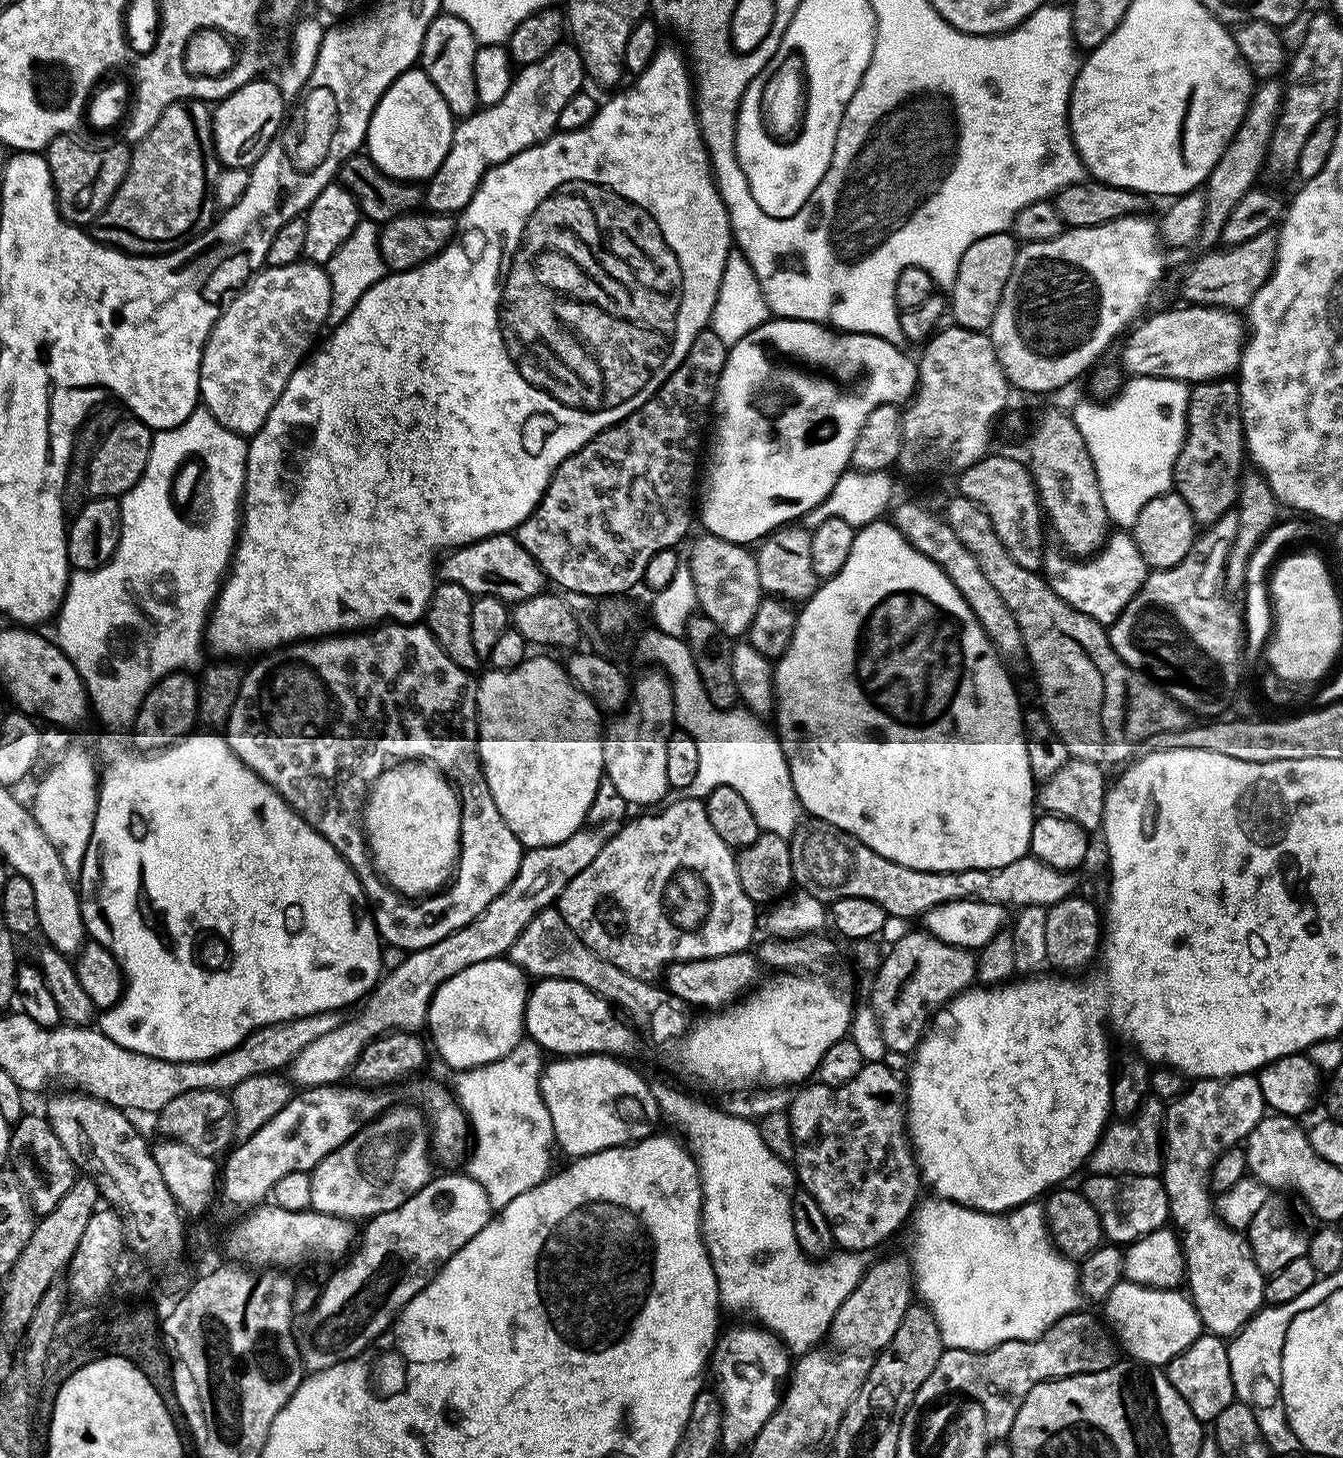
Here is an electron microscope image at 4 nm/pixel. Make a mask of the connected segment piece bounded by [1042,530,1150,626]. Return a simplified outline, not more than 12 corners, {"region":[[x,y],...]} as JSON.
{"region":[[1128,530],[1094,556],[1045,551],[1042,575],[1111,626],[1150,571]]}

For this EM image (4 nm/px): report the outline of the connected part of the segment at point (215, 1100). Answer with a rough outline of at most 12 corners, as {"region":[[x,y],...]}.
{"region":[[186,1090],[158,1113],[161,1137],[216,1158],[233,1147],[227,1091]]}

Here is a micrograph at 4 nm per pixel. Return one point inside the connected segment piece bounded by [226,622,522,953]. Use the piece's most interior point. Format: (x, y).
(319, 721)

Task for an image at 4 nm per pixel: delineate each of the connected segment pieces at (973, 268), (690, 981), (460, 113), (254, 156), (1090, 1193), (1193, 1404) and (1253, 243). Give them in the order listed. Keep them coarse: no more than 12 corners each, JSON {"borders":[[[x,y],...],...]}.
{"borders":[[[1011,231],[986,234],[962,254],[950,316],[991,329],[1014,270]],[[745,950],[668,965],[662,984],[693,1009],[735,1004],[761,979]],[[436,16],[418,67],[456,118],[480,104],[472,25]],[[275,79],[248,81],[215,105],[224,168],[251,169],[286,119]],[[1085,1175],[1105,1237],[1127,1246],[1169,1223],[1160,1176]],[[1201,1334],[1166,1366],[1201,1422],[1236,1400],[1227,1343]],[[1275,231],[1208,250],[1189,305],[1247,309],[1272,272]]]}

